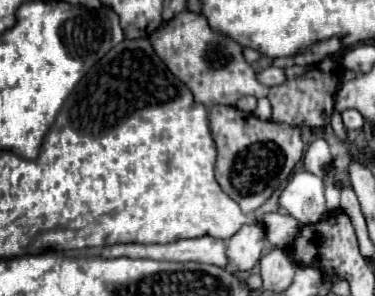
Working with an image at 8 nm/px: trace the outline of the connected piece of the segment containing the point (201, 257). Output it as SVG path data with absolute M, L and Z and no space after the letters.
M201 236L191 240L177 240L171 244L113 244L105 246L103 258L151 258L167 262L203 262L225 268L225 242L213 236Z

